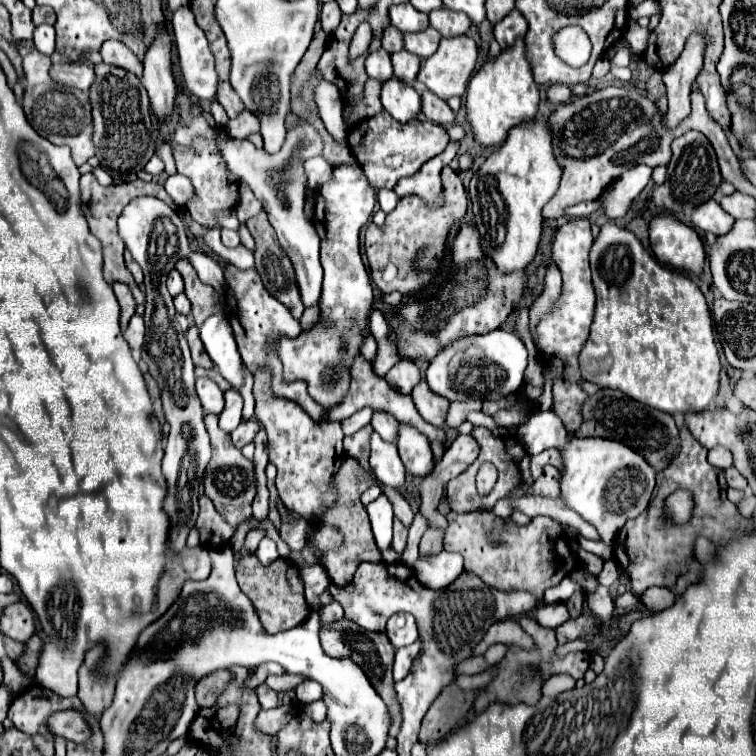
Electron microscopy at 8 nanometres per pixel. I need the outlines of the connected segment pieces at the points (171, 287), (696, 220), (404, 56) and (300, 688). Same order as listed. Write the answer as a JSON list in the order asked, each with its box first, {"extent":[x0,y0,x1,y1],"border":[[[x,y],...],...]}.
[{"extent":[168,270,184,296],"border":[[[172,270],[170,274],[168,274],[168,292],[172,294],[172,296],[176,296],[176,294],[180,294],[182,290],[184,290],[184,282],[182,282],[182,276],[176,272],[176,270]]]},{"extent":[690,198,734,236],"border":[[[712,198],[696,206],[690,214],[690,220],[694,228],[702,228],[704,232],[712,232],[716,236],[726,234],[734,222],[734,218],[730,214],[724,214],[724,210],[720,210],[720,204]]]},{"extent":[390,50,420,84],"border":[[[408,50],[394,52],[390,58],[392,58],[392,66],[394,66],[394,76],[400,78],[402,82],[412,84],[420,70],[420,58]]]},{"extent":[296,680,322,704],"border":[[[306,680],[306,682],[302,682],[302,684],[296,686],[296,696],[298,696],[298,700],[300,700],[302,704],[308,704],[308,702],[320,700],[322,688],[320,688],[320,684],[314,682],[314,680]]]}]

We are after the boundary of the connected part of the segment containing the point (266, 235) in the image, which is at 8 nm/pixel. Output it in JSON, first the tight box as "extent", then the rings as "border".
{"extent":[246,212,304,318],"border":[[[260,212],[258,216],[250,218],[246,226],[256,242],[256,268],[268,268],[268,282],[276,284],[276,300],[280,300],[292,312],[294,318],[300,318],[304,312],[304,304],[300,300],[294,266],[282,246],[278,246],[276,232],[268,222],[266,212]]]}

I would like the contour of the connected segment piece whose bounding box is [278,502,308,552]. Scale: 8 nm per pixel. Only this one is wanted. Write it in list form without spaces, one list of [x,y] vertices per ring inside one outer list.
[[[278,502],[278,510],[280,510],[280,514],[282,514],[282,528],[280,528],[280,536],[284,538],[284,542],[288,542],[288,546],[290,546],[290,550],[294,550],[294,552],[298,552],[298,550],[302,550],[304,546],[306,546],[306,528],[308,528],[308,522],[302,518],[302,520],[298,520],[298,522],[288,522],[286,520],[286,508],[284,508],[284,504],[282,502]]]

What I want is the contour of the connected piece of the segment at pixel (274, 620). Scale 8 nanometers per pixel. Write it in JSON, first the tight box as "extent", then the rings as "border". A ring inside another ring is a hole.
{"extent":[236,556,310,634],"border":[[[244,556],[236,566],[236,578],[240,584],[240,590],[252,600],[256,614],[268,634],[278,634],[284,630],[290,630],[304,622],[304,616],[310,614],[310,606],[304,598],[304,586],[300,582],[300,574],[296,570],[296,564],[292,564],[284,558],[278,558],[270,566],[260,566],[256,556]]]}

